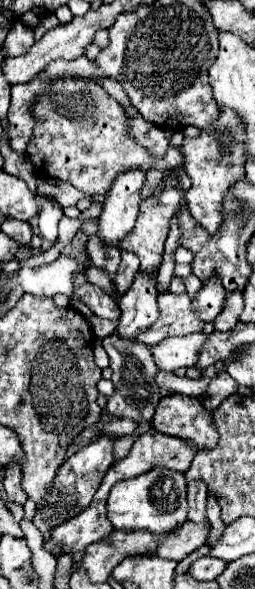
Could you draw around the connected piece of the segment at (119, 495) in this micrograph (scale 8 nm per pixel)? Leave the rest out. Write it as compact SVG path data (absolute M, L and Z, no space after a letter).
M155 468L137 478L121 480L111 488L111 496L107 500L107 518L113 528L123 532L149 530L153 534L169 532L187 522L187 484L181 472Z

